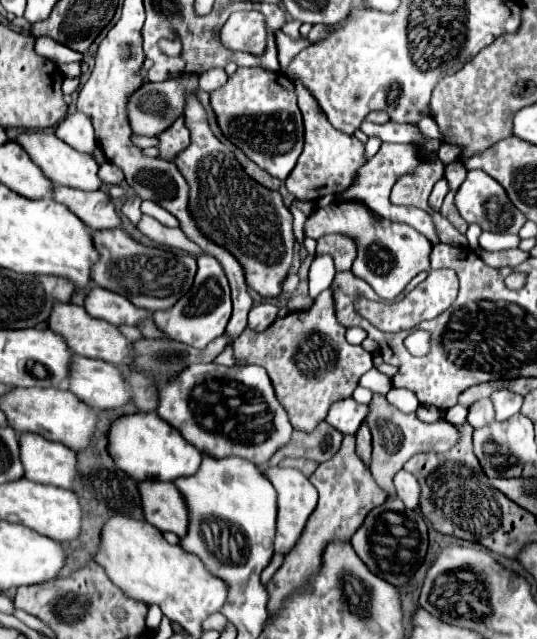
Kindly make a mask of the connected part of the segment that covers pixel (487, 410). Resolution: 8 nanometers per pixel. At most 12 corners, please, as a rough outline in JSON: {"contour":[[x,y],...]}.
{"contour":[[489,398],[469,408],[467,422],[483,428],[495,422],[493,402]]}

